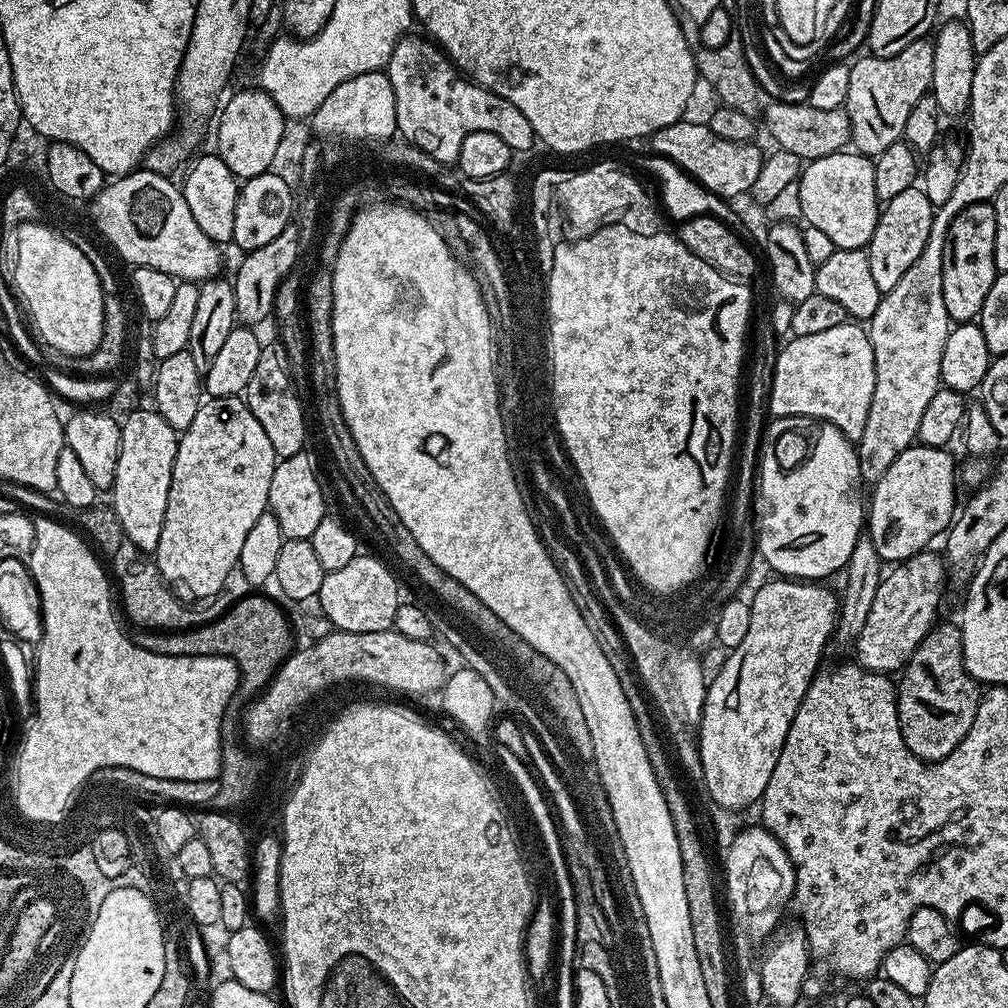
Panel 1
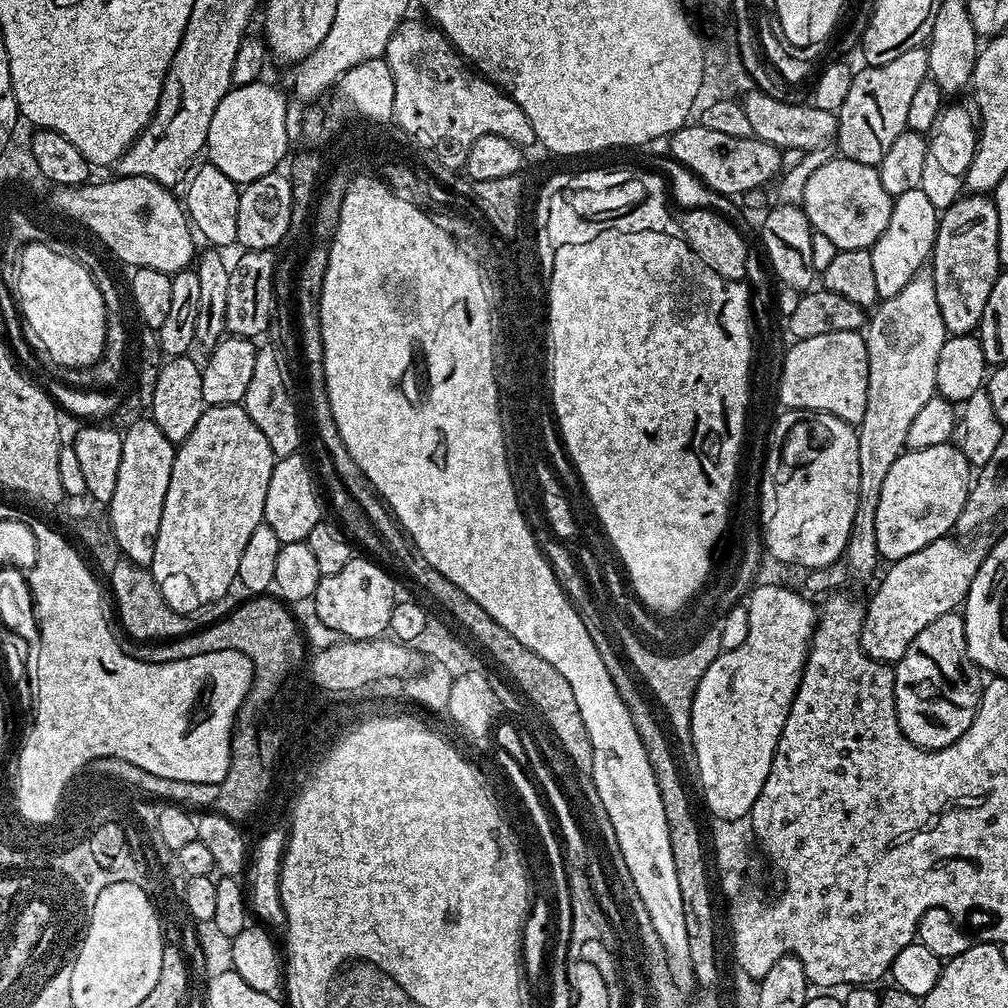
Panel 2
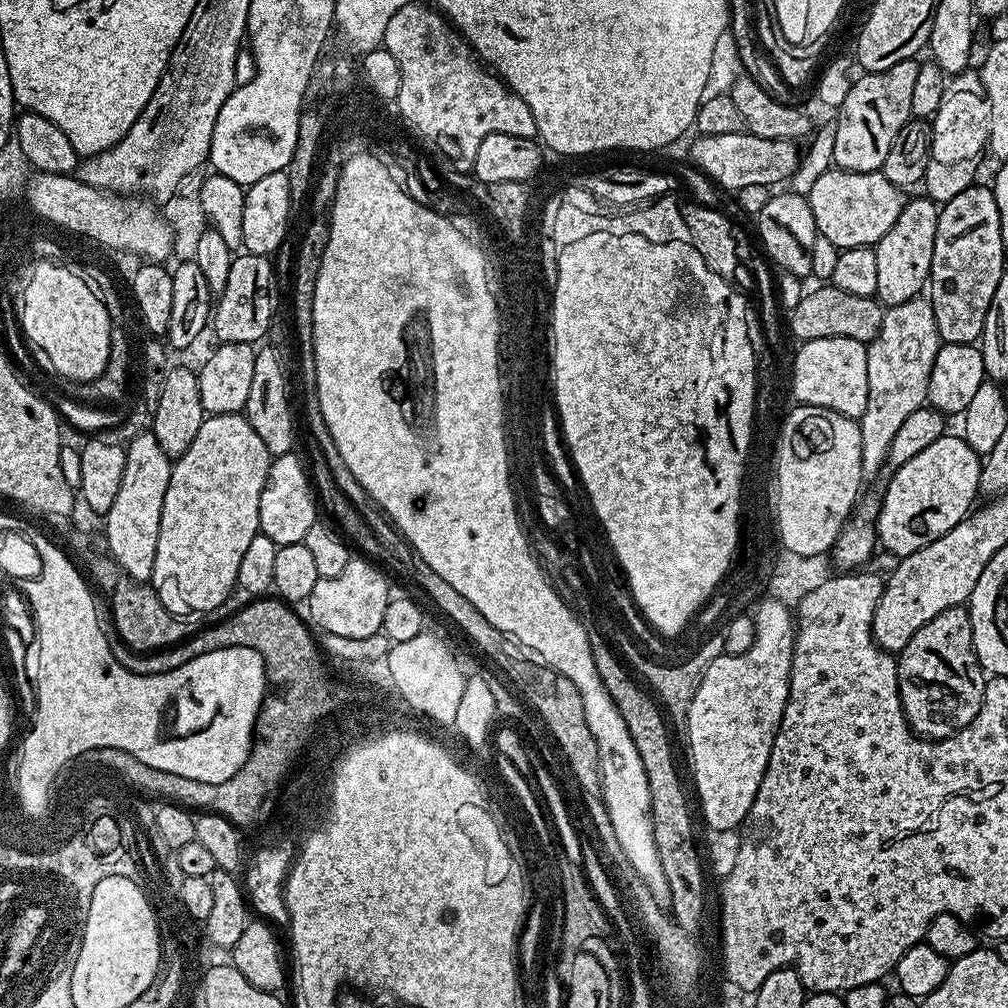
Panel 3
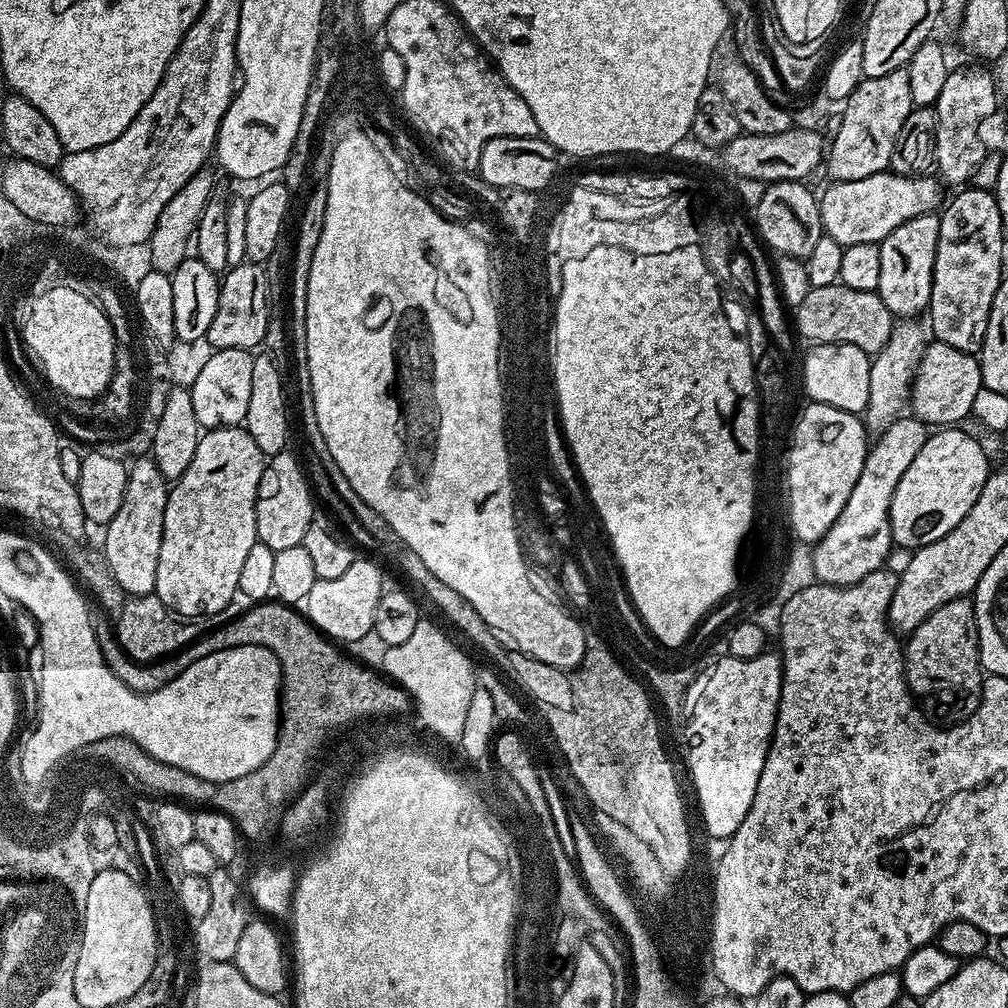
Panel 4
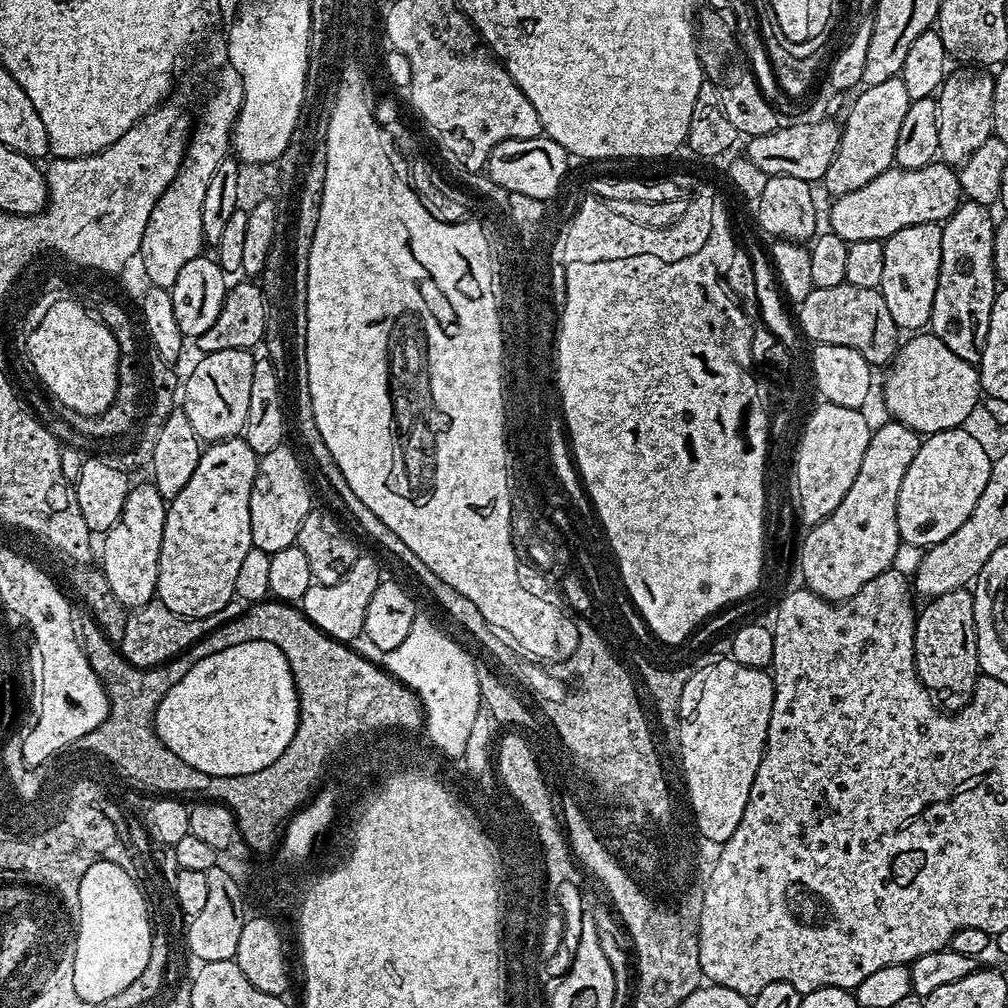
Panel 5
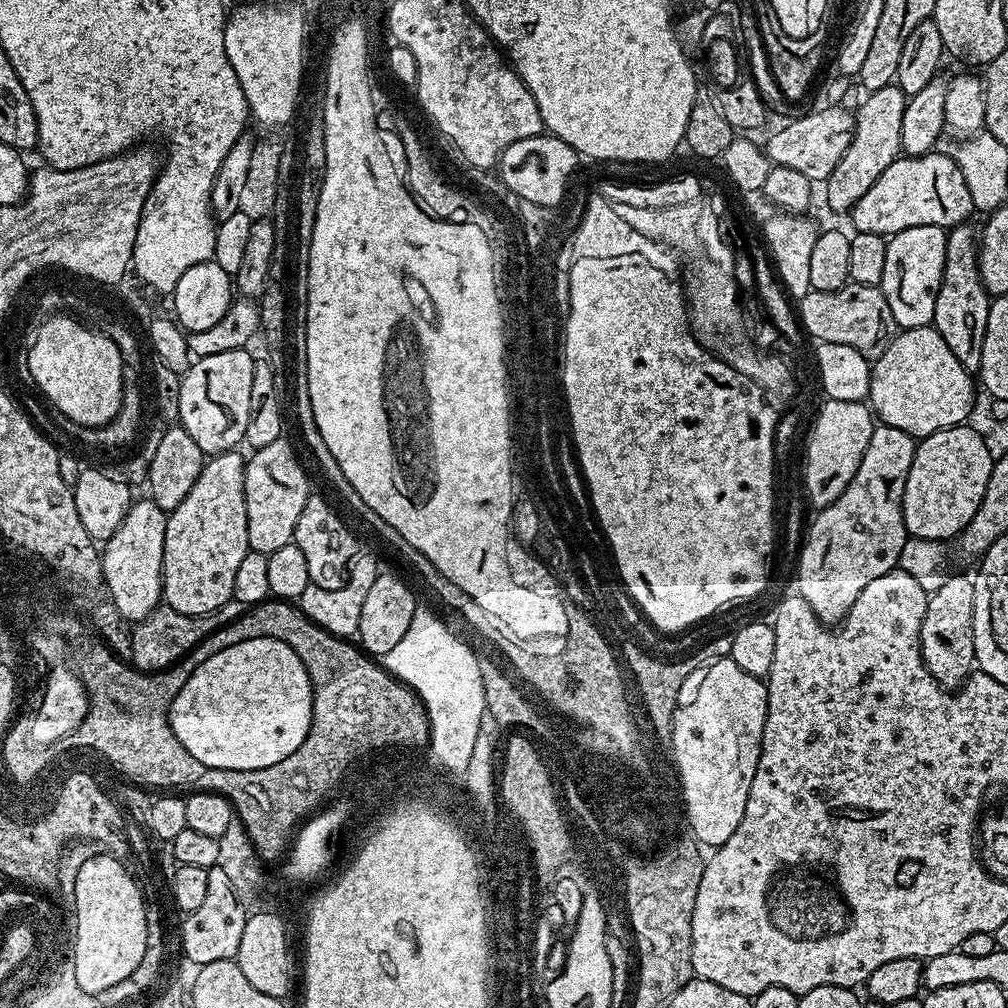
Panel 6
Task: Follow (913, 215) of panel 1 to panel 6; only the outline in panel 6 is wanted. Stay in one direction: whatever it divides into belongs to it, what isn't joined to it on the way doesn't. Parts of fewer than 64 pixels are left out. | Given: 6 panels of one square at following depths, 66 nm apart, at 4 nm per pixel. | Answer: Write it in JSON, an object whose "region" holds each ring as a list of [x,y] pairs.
{"region":[[[910,226],[888,240],[886,246],[886,270],[882,273],[882,282],[878,285],[884,293],[886,302],[890,302],[890,314],[894,314],[897,329],[926,328],[934,318],[934,302],[938,302],[938,290],[942,286],[942,274],[946,266],[946,242],[948,232],[938,226]]]}

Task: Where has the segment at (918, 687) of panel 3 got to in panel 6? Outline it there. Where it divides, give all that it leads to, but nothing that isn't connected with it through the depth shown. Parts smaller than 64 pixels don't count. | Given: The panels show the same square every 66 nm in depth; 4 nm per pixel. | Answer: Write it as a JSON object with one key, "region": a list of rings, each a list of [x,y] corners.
{"region":[[[950,574],[938,590],[929,593],[920,631],[920,649],[926,670],[930,670],[941,688],[959,689],[974,671],[974,584],[975,581],[970,576]]]}

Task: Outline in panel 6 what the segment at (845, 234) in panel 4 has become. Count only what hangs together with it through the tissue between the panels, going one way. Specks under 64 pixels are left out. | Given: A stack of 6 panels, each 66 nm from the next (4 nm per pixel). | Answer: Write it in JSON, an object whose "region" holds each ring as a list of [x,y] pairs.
{"region":[[[940,150],[925,153],[924,156],[901,155],[858,198],[852,207],[850,219],[856,232],[878,234],[890,238],[910,226],[938,226],[951,230],[965,223],[974,209],[969,187],[962,176],[962,170],[951,156]]]}

